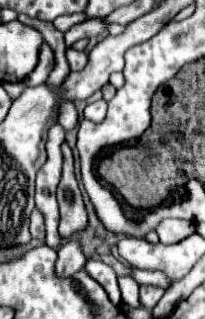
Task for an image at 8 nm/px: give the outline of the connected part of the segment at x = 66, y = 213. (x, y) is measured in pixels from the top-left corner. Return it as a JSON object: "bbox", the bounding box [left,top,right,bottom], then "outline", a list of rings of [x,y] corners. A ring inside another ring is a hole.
{"bbox":[58,141,88,237],"outline":[[[66,141],[62,143],[62,155],[64,155],[64,169],[62,179],[58,183],[58,207],[60,207],[60,237],[70,237],[78,231],[82,231],[88,225],[88,215],[82,203],[82,193],[78,189],[78,181],[74,177],[74,157]]]}

